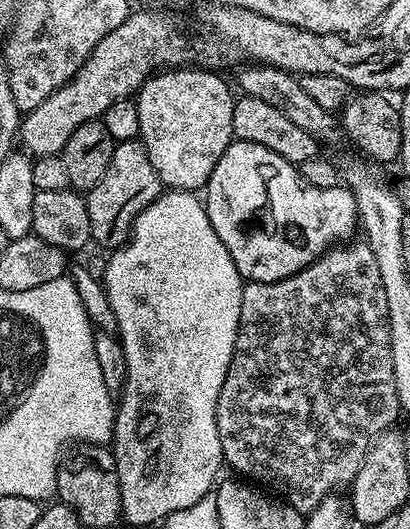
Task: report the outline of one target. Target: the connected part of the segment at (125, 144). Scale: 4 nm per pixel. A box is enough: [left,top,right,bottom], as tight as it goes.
[85,138,163,247]

